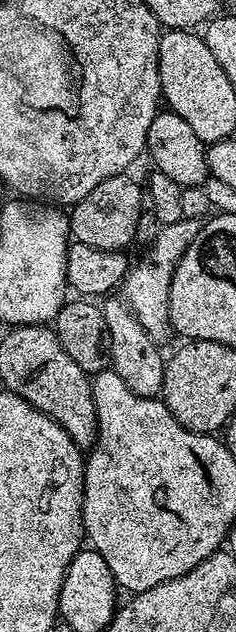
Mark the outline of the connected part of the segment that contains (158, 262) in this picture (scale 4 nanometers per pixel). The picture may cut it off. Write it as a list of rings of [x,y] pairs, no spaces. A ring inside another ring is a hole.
[[[183,218],[174,224],[160,226],[152,247],[144,254],[144,259],[137,266],[135,263],[129,269],[128,275],[124,277],[122,297],[134,312],[138,324],[142,324],[142,328],[146,328],[148,334],[160,336],[164,329],[166,331],[169,329],[170,284],[174,280],[178,260],[182,260],[186,248],[194,240],[194,236],[198,236],[201,225],[202,222],[199,218]]]

